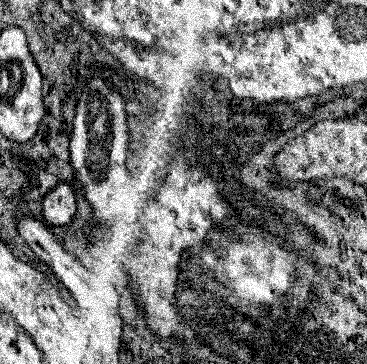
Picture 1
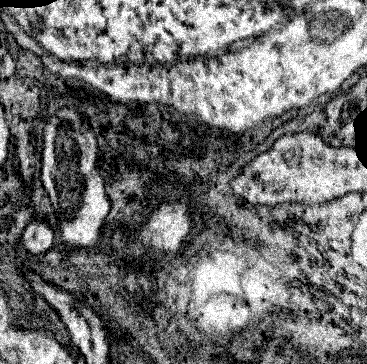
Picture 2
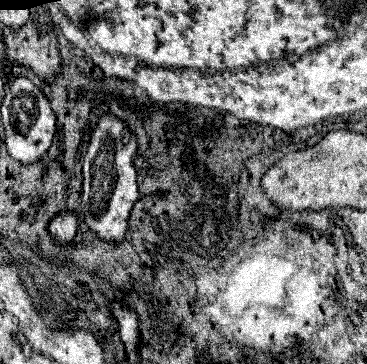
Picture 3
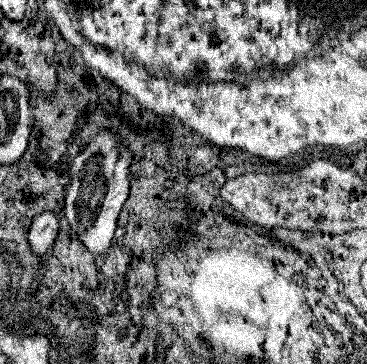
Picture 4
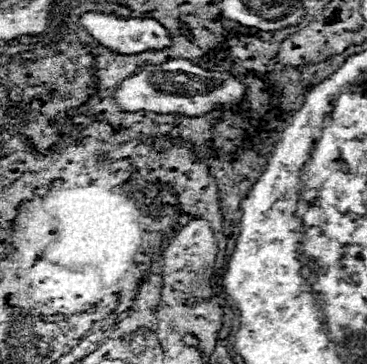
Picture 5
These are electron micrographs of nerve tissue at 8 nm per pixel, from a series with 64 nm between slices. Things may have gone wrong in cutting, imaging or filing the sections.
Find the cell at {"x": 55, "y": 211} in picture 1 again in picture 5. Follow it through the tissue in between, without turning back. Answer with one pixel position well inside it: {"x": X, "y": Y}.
{"x": 129, "y": 36}

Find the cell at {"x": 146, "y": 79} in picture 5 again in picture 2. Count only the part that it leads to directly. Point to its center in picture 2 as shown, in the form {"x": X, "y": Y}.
{"x": 70, "y": 176}

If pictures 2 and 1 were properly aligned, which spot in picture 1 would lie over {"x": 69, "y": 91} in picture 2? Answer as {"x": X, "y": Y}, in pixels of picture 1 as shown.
{"x": 103, "y": 72}

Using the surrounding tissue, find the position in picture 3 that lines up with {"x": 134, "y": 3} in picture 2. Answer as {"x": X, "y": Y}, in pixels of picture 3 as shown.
{"x": 183, "y": 6}

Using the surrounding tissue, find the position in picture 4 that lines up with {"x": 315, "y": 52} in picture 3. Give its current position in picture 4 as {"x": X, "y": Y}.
{"x": 294, "y": 64}

